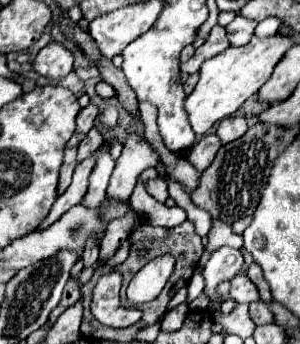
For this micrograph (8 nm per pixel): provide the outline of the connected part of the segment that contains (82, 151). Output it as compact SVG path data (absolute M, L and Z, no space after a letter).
M93 128L93 130L81 140L81 144L77 146L77 162L83 162L83 158L89 158L89 156L101 146L103 140L105 140L103 132L97 130L97 128Z

